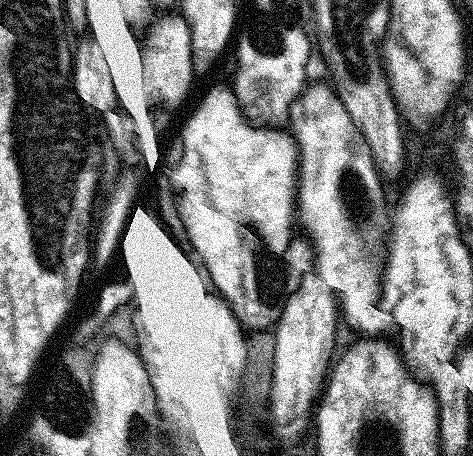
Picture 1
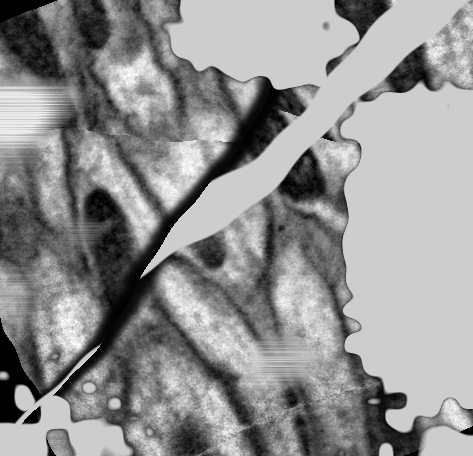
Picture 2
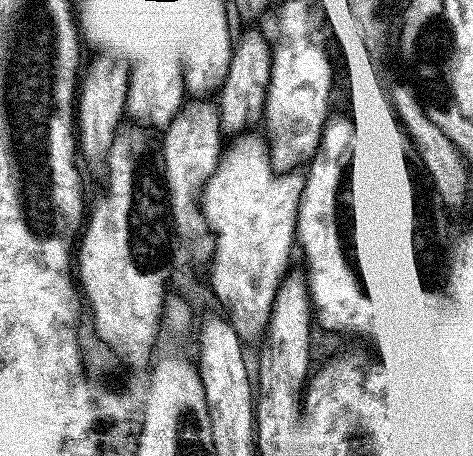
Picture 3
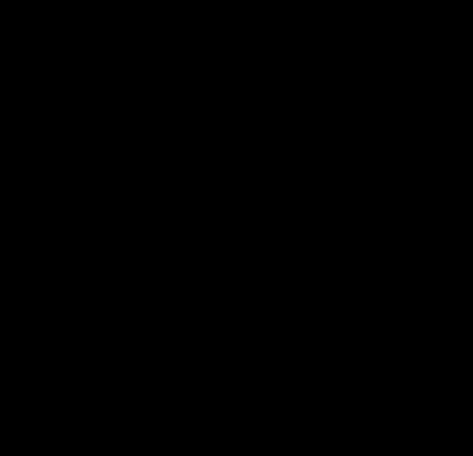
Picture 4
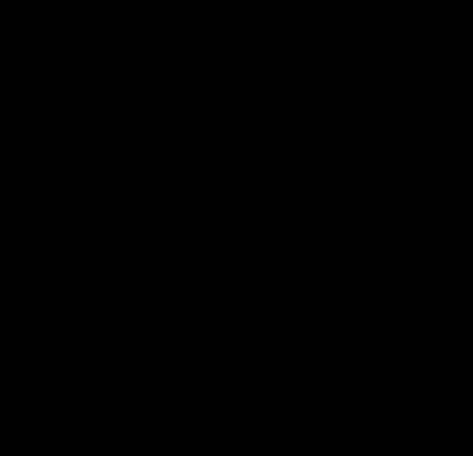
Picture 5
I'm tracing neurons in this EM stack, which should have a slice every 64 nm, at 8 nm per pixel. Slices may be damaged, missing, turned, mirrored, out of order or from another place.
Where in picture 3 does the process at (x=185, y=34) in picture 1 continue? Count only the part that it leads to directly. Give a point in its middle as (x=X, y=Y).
(x=155, y=97)

